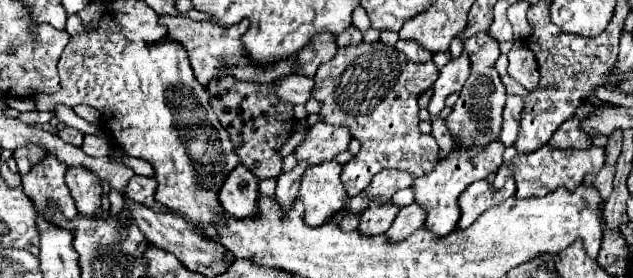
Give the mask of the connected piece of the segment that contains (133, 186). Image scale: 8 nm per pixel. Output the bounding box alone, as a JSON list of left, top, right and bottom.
[126,176,166,210]

